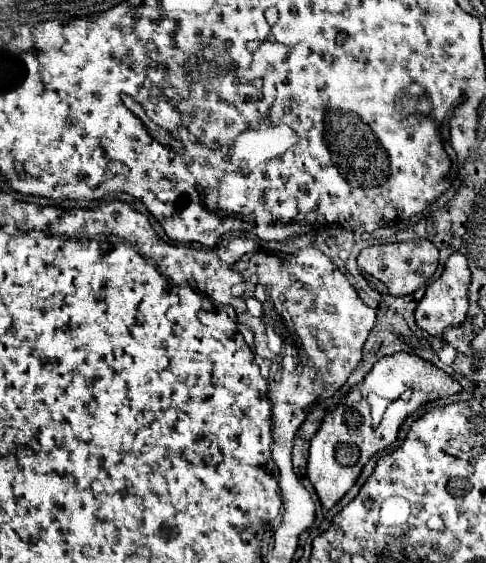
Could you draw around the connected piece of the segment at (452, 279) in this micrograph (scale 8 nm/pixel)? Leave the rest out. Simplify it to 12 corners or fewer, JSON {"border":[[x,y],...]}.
{"border":[[453,253],[416,307],[430,335],[460,325],[468,311],[468,261]]}

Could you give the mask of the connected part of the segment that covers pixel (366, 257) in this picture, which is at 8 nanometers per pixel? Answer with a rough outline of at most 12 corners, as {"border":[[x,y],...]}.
{"border":[[428,239],[360,251],[358,269],[410,295],[434,275]]}

